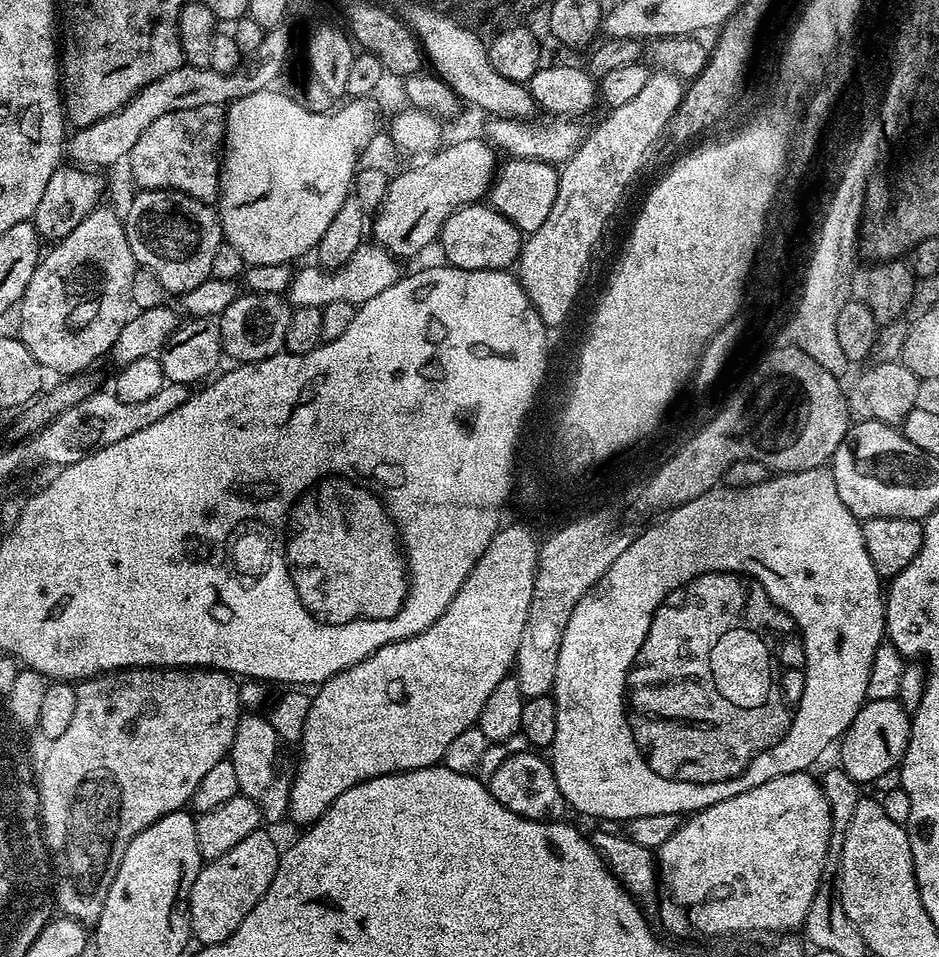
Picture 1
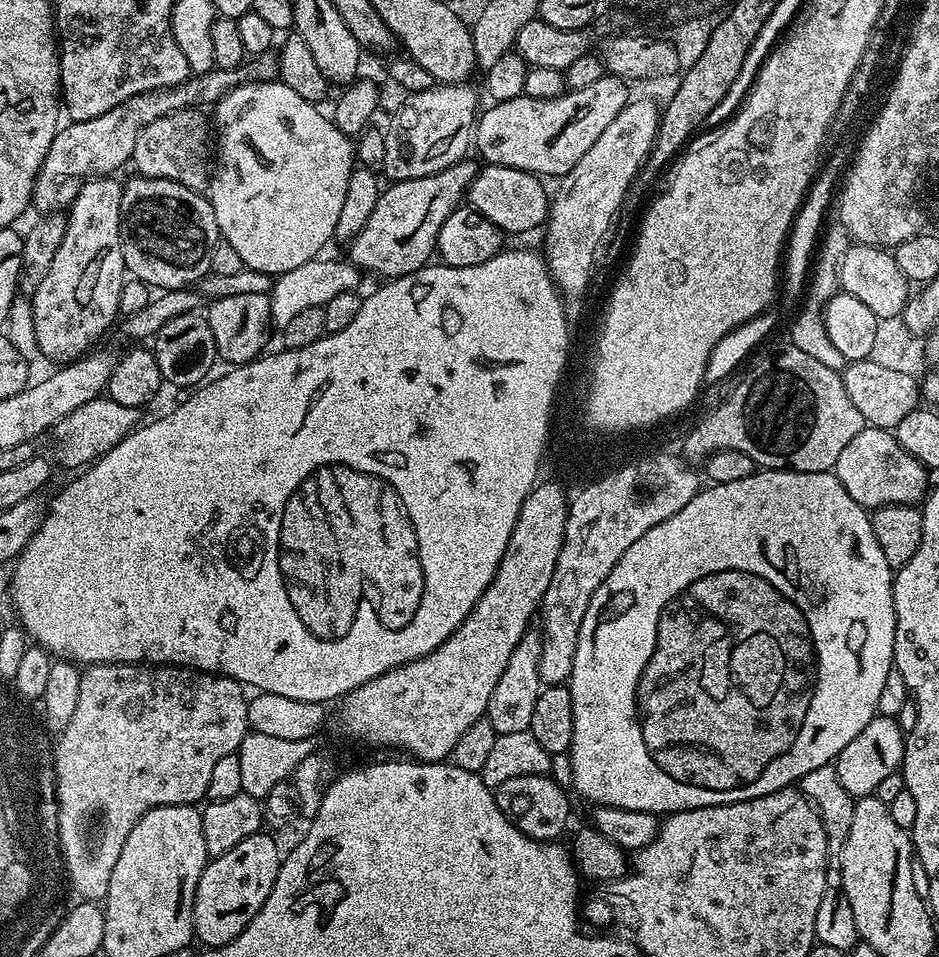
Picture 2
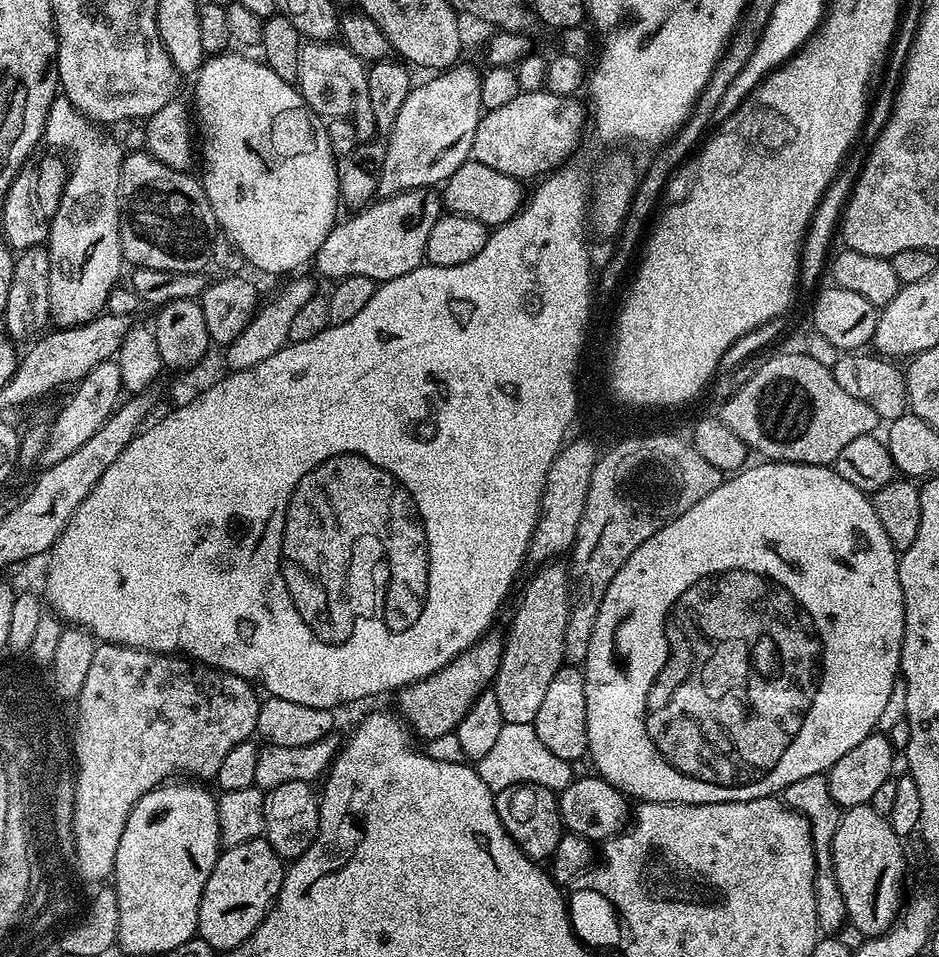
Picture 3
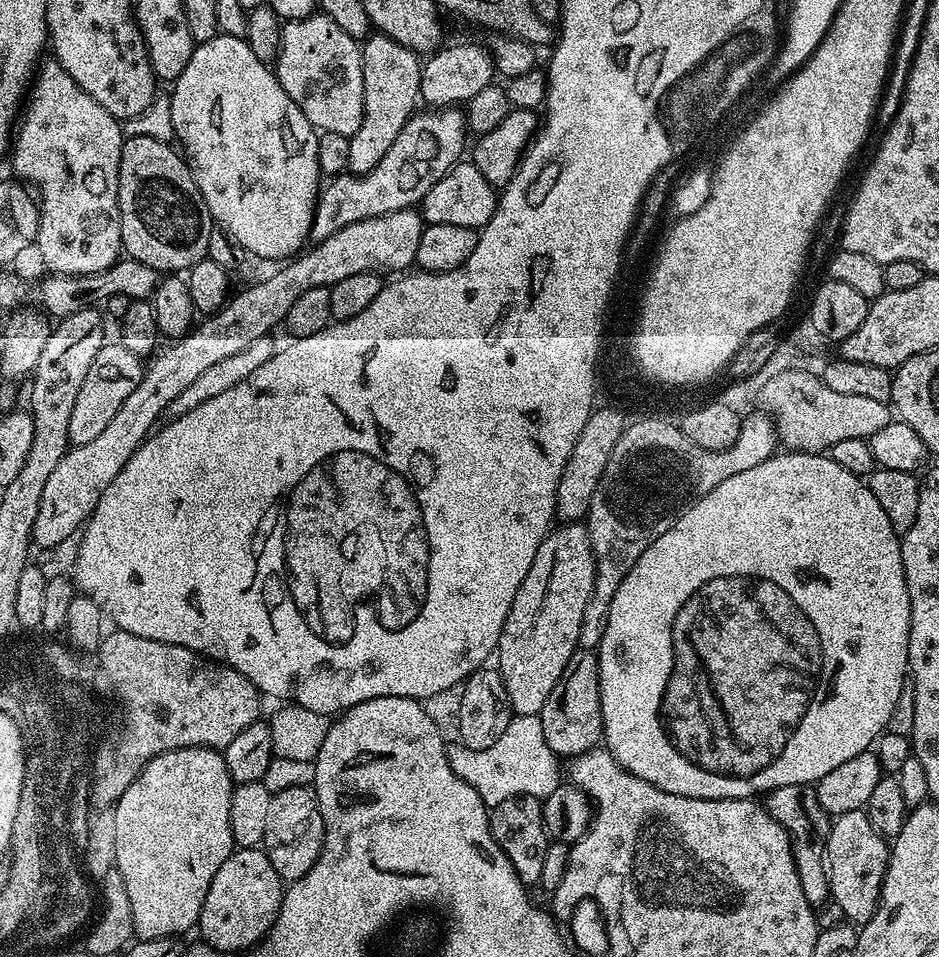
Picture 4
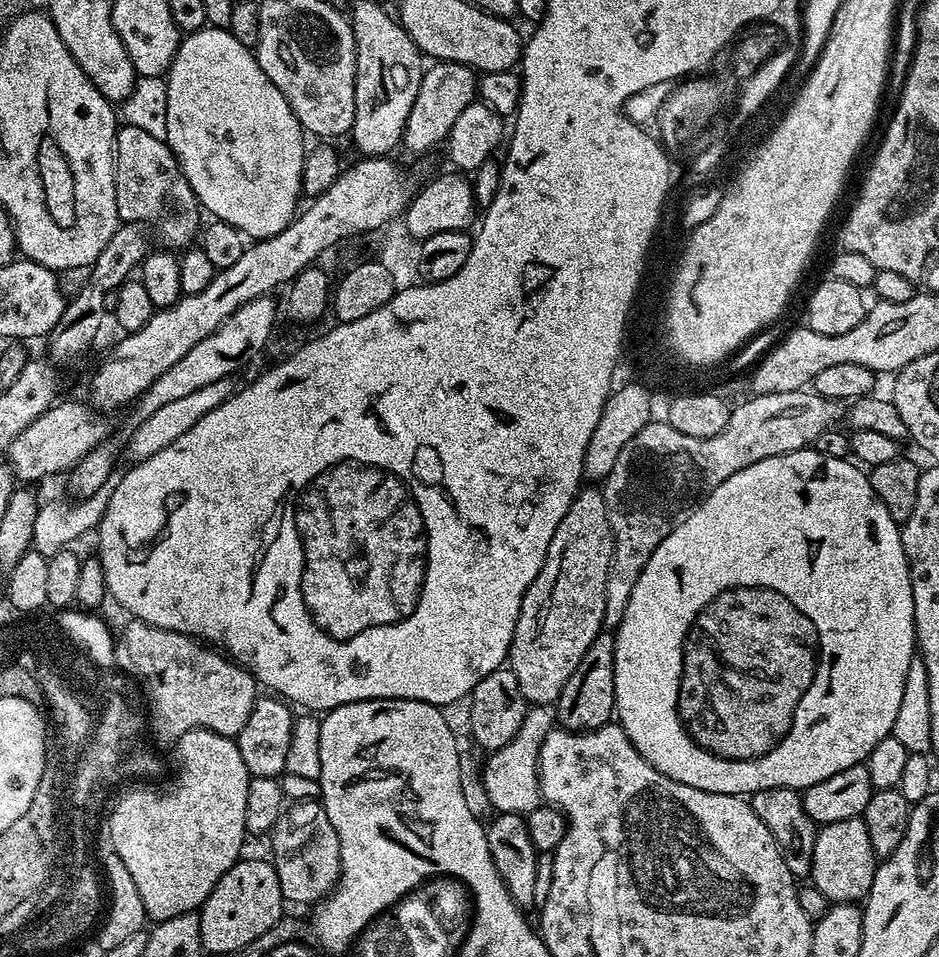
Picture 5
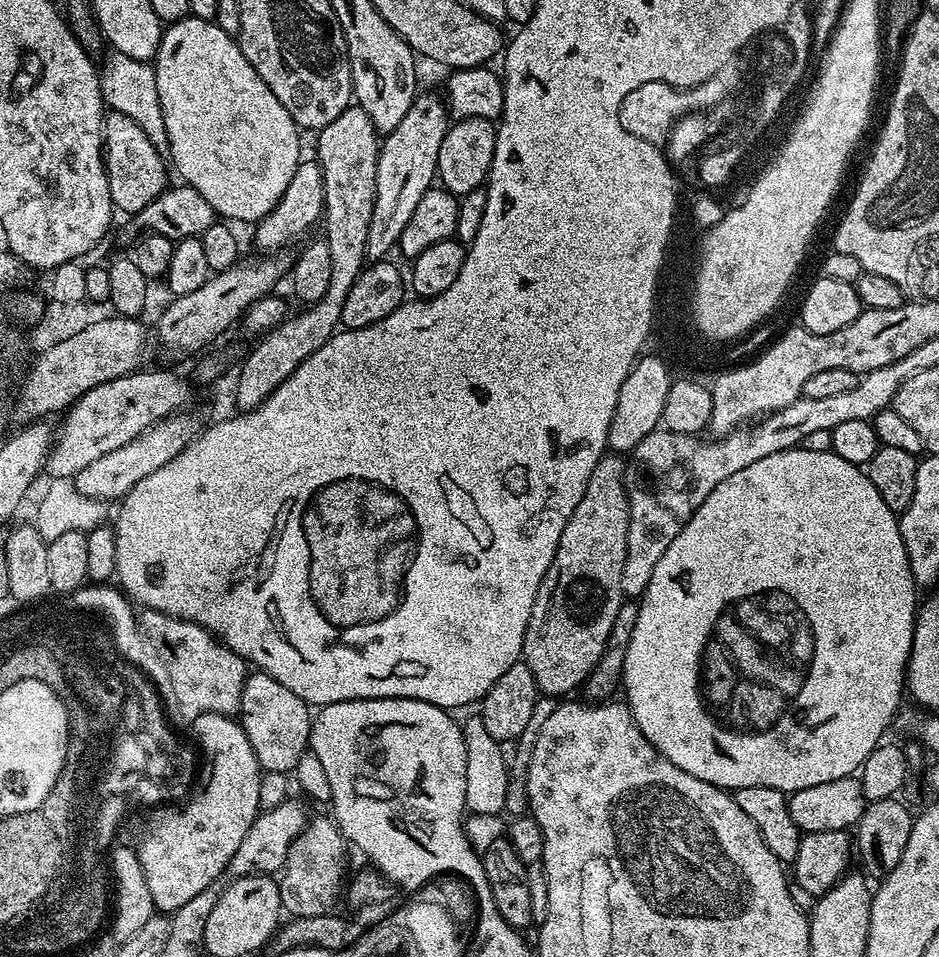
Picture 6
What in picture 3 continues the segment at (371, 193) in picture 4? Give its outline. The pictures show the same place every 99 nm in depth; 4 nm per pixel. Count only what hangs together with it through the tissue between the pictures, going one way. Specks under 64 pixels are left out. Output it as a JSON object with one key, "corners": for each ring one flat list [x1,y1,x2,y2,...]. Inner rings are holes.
{"corners":[[464,63,433,75,436,77,425,84,417,83,406,102,402,102,392,129,386,134,386,158,378,182,381,197,443,185,471,157,474,130,478,130,482,115,482,72]]}

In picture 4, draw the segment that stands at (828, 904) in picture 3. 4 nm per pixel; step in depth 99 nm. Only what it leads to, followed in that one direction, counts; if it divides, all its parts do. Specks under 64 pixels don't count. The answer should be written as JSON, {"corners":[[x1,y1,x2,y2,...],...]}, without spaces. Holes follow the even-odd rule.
{"corners":[[810,784,778,786,763,797,762,803,764,809,774,818,774,822,782,825,787,830,788,837,792,839,794,866,798,870,798,882,802,886,802,894,806,894,806,902,812,905,813,909,822,909,832,895,826,859,830,817,818,802,815,787]]}

